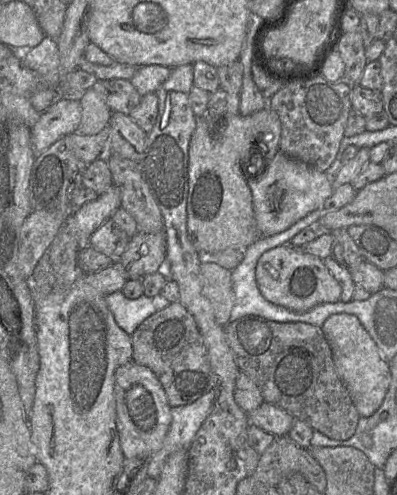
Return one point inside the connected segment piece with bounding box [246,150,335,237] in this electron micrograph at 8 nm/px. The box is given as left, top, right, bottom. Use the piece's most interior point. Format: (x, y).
(289, 190)

